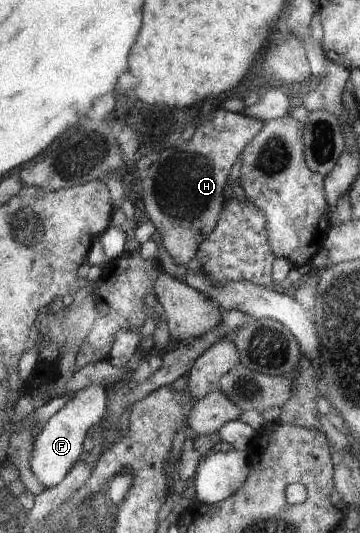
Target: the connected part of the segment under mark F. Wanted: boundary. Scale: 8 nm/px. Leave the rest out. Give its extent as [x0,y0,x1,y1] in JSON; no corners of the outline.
[31,385,109,491]

